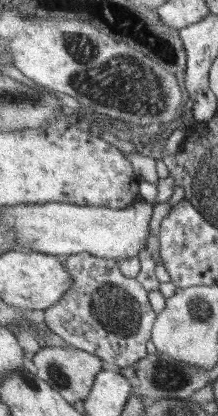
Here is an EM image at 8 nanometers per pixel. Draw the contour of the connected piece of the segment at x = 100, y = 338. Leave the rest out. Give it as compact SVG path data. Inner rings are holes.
M88 252L74 254L63 258L63 264L73 276L73 286L65 292L61 300L45 311L44 324L54 334L62 338L74 348L84 349L86 353L94 354L102 358L106 365L124 369L134 366L142 358L148 355L146 342L150 340L150 330L153 330L156 312L152 310L148 302L148 292L144 286L140 286L140 304L142 304L142 336L138 336L140 320L138 314L132 308L132 294L126 290L126 322L108 318L108 280L110 280L110 292L114 298L114 306L124 304L124 276L118 270L118 262L112 258L92 256Z

